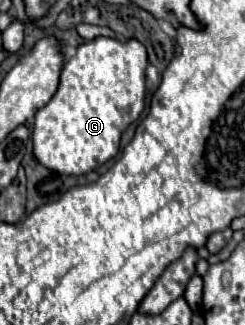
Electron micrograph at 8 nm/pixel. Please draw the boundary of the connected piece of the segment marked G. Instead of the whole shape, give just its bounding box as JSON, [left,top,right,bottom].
[32,36,146,176]

